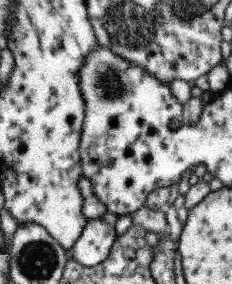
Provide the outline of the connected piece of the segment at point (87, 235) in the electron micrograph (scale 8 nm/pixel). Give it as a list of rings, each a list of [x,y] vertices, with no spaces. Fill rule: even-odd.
[[[90,219],[82,237],[75,243],[74,260],[88,268],[102,265],[110,257],[114,244],[118,241],[116,225],[102,219]]]

